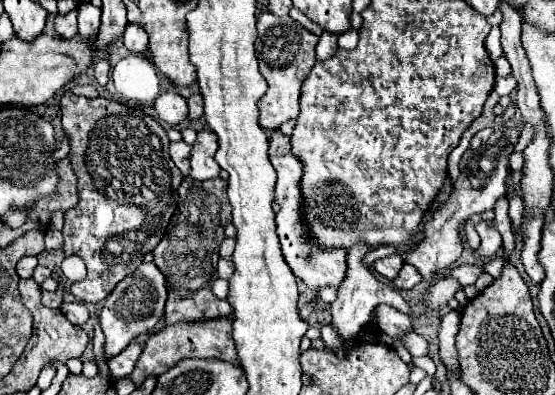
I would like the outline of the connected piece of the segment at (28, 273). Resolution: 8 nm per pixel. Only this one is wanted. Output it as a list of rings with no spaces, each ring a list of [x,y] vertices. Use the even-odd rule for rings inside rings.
[[[24,257],[22,261],[18,261],[16,271],[18,271],[18,275],[20,275],[22,279],[28,279],[28,277],[32,277],[32,271],[34,271],[36,265],[38,265],[36,257]]]

